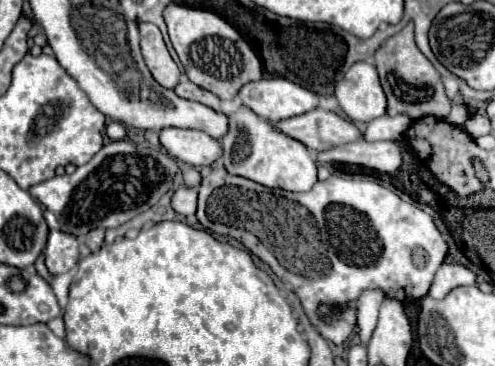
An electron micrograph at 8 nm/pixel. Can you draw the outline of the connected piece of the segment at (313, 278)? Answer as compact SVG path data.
M217 167L207 177L203 177L199 185L197 219L213 233L239 239L251 253L261 257L273 271L277 271L277 275L293 287L317 331L327 341L337 345L341 345L351 335L355 327L355 311L345 307L345 315L339 315L327 323L319 315L319 305L337 303L337 299L345 299L345 303L353 301L363 289L371 287L379 287L387 293L387 297L401 299L403 303L417 301L429 291L435 271L448 254L447 243L435 227L431 215L427 215L423 209L403 201L399 195L373 181L347 179L339 175L317 181L307 193L291 193L283 189L269 189L251 179L231 175L225 171L225 167Z

